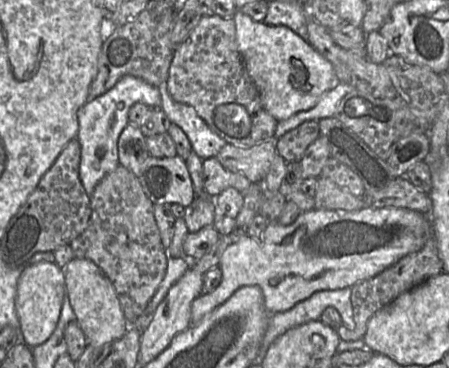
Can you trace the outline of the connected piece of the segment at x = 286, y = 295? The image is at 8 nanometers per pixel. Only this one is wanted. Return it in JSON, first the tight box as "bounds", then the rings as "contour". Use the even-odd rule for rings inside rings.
{"bounds":[191,207,424,325],"contour":[[[363,207],[355,211],[312,209],[301,212],[292,224],[285,226],[278,221],[268,221],[259,238],[244,235],[229,240],[218,265],[222,272],[221,282],[215,290],[201,294],[193,301],[191,325],[199,323],[243,286],[258,286],[266,311],[274,314],[290,310],[315,292],[352,287],[372,278],[402,257],[422,248],[424,242],[415,236],[414,227],[420,225],[423,217],[424,214],[405,207]]]}

